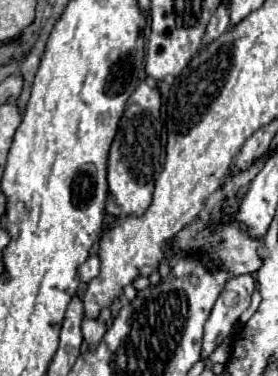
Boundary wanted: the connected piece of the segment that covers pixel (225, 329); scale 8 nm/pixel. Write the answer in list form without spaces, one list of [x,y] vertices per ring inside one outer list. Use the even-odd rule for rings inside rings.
[[[239,275],[235,279],[227,279],[221,295],[215,301],[215,307],[205,323],[203,337],[203,353],[207,359],[211,351],[231,333],[231,327],[239,321],[239,315],[249,307],[251,293],[255,291],[255,281],[251,275]]]

